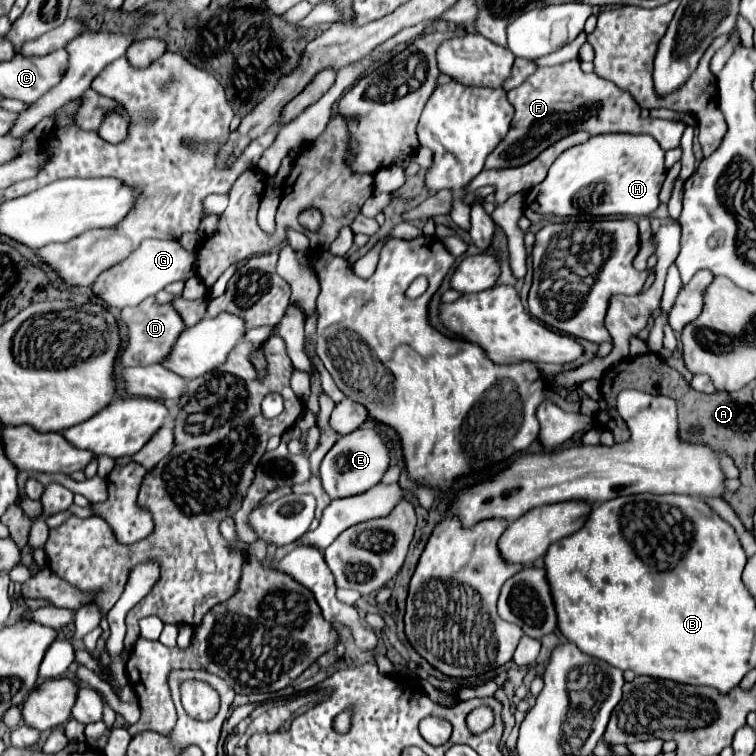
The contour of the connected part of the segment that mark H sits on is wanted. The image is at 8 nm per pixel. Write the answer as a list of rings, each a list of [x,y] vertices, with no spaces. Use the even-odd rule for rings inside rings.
[[[600,134],[584,144],[562,152],[550,166],[548,176],[526,194],[526,206],[542,216],[650,216],[660,200],[658,192],[666,178],[664,150],[646,134]],[[602,184],[604,190],[582,190]]]

